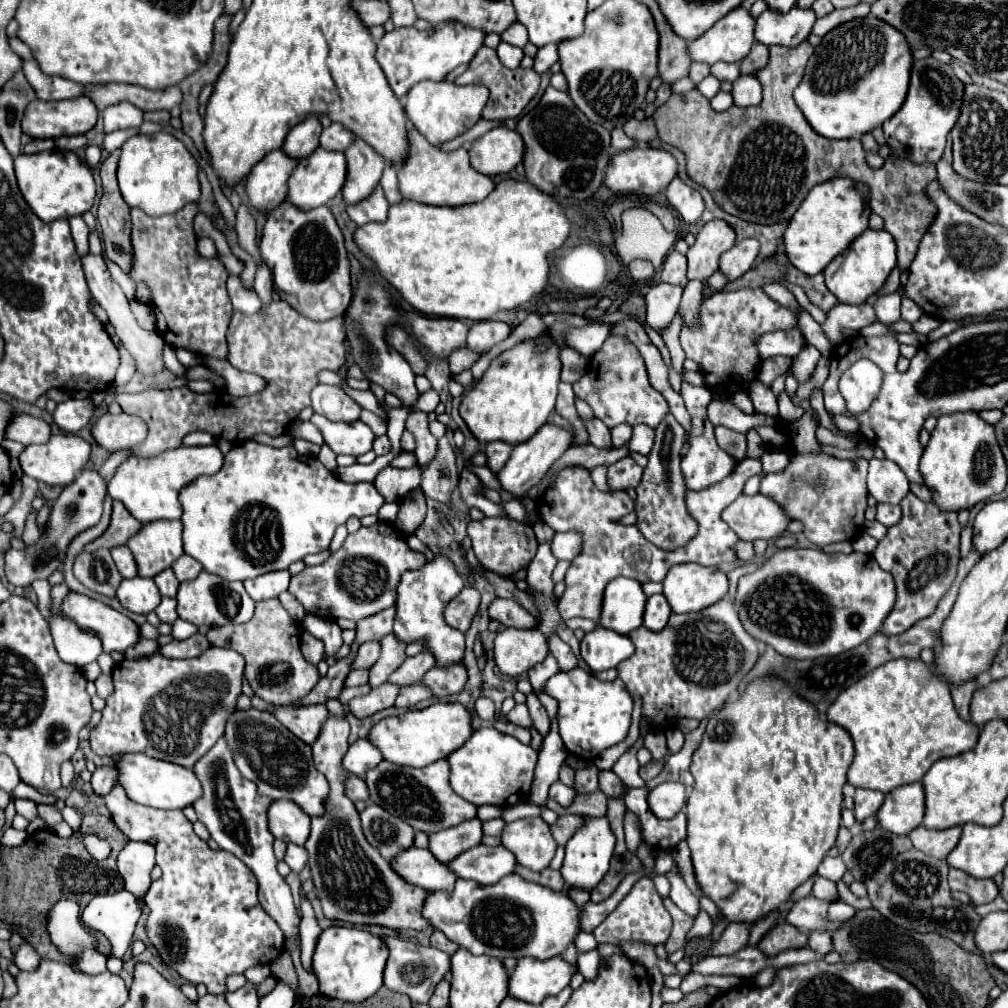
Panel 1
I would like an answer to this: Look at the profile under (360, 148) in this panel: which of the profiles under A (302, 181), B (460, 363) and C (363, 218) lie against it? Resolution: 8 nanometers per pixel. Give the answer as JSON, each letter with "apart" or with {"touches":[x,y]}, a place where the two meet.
{"A":{"touches":[346,171]},"B":"apart","C":{"touches":[365,198]}}

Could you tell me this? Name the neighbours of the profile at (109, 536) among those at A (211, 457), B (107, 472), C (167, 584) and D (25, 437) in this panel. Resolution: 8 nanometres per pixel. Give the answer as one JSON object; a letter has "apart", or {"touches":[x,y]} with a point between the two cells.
{"A":{"touches":[128,511]},"B":"apart","C":"apart","D":"apart"}

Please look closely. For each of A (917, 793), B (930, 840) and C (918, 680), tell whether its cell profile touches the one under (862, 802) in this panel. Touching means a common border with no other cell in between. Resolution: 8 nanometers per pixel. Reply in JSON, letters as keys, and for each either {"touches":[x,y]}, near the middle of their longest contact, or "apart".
{"A":{"touches":[880,805]},"B":"apart","C":{"touches":[870,789]}}

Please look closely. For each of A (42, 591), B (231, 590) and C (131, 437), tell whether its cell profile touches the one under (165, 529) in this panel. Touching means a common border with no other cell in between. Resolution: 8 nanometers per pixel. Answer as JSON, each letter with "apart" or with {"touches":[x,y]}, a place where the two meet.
{"A":"apart","B":"apart","C":"apart"}

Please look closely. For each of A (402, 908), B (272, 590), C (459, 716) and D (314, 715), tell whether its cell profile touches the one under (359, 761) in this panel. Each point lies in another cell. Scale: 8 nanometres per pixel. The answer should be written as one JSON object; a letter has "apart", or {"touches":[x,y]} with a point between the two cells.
{"A":{"touches":[343,758]},"B":"apart","C":{"touches":[375,747]},"D":"apart"}

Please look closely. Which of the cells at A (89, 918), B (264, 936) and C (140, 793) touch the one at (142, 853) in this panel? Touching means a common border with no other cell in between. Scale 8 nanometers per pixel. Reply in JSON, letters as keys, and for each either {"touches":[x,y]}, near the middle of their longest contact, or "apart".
{"A":{"touches":[132,894]},"B":{"touches":[150,841]},"C":"apart"}

